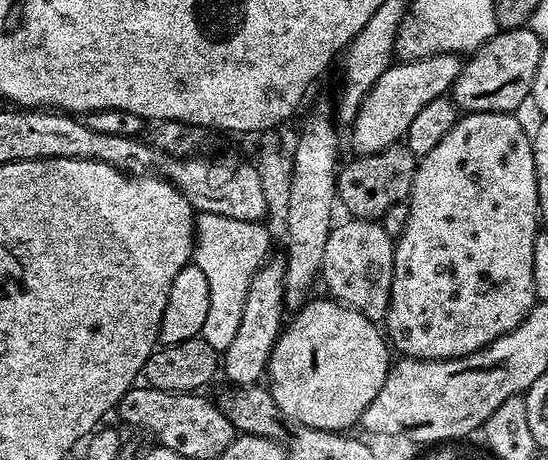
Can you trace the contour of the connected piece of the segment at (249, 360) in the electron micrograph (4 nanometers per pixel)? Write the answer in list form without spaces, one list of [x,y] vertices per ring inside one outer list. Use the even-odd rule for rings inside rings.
[[[270,257],[260,269],[256,269],[256,273],[252,273],[252,281],[248,281],[244,313],[240,313],[240,326],[236,329],[236,337],[232,337],[232,345],[228,345],[228,349],[220,355],[221,374],[223,376],[226,374],[233,386],[246,387],[249,383],[258,383],[261,375],[263,378],[267,374],[272,349],[282,333],[284,320],[288,315],[284,301],[285,277],[285,258]]]

